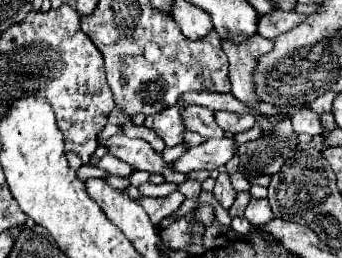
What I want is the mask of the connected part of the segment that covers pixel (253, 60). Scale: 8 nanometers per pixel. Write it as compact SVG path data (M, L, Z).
M255 33L249 41L243 41L239 45L231 43L231 41L223 41L223 49L229 57L229 77L231 77L231 93L235 99L239 99L243 105L247 107L257 107L257 103L261 103L257 91L255 91L255 83L253 83L253 71L259 63L259 57L265 55L267 51L273 49L271 39L261 37L259 33Z

